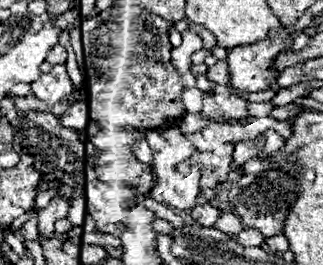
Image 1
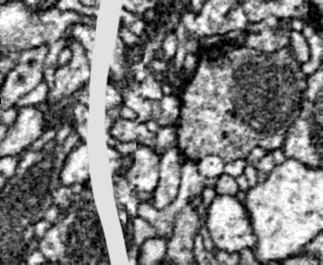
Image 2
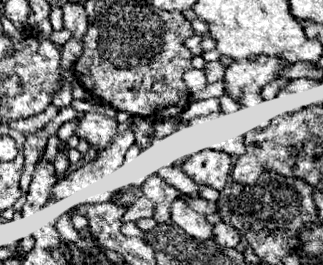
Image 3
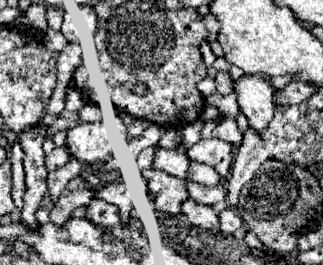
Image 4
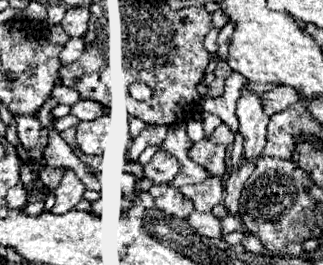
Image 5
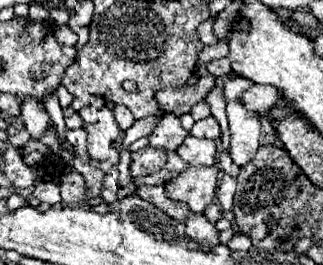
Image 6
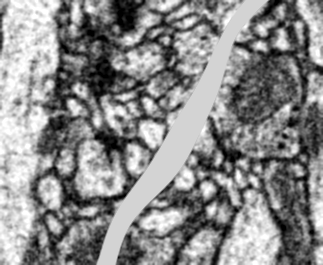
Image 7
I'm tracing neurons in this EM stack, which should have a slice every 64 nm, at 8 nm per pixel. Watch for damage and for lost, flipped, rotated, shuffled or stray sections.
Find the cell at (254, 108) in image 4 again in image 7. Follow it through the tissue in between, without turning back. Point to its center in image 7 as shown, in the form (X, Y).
(159, 224)

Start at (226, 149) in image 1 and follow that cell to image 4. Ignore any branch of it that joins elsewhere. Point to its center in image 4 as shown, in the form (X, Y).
(218, 154)

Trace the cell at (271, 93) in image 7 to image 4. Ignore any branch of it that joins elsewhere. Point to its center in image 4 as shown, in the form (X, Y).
(139, 39)

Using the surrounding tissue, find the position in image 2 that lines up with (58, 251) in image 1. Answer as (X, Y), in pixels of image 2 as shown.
(44, 34)

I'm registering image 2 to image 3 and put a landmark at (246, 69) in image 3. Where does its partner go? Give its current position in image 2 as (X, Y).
(225, 209)

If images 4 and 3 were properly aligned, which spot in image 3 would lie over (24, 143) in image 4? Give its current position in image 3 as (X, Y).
(32, 133)

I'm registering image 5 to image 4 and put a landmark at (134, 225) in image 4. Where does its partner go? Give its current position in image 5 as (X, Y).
(145, 223)

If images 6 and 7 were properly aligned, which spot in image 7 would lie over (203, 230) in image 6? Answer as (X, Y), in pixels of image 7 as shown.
(59, 189)

